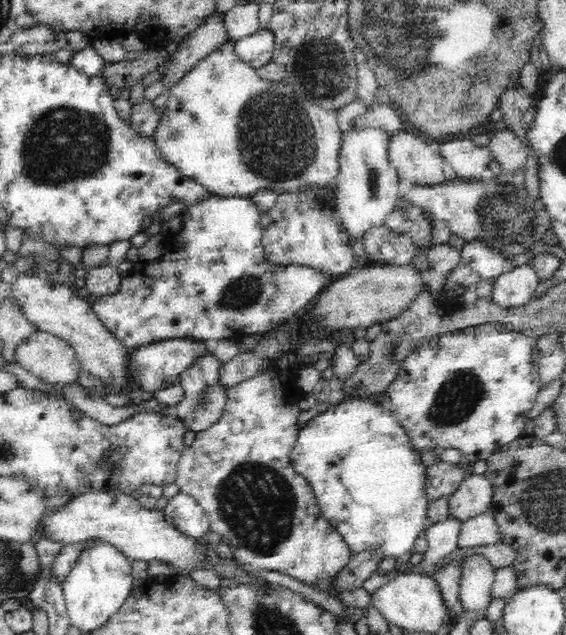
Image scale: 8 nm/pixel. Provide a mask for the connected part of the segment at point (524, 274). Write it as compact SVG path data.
M530 263L508 267L494 280L489 299L502 308L521 307L541 292L541 281Z

